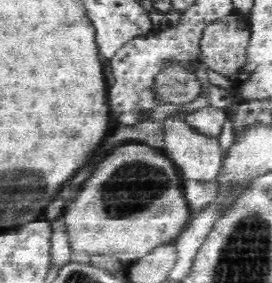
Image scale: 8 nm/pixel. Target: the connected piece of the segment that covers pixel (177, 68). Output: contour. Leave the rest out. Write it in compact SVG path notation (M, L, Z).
M166 63L153 80L152 90L162 104L191 103L200 94L200 82L180 63Z

